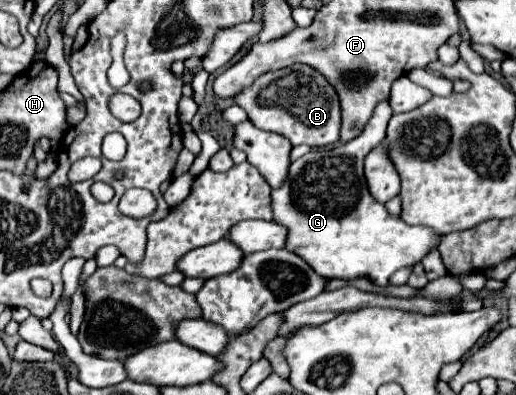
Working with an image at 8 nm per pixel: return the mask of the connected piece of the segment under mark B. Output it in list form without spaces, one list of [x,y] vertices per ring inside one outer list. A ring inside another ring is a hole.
[[[291,65],[279,71],[265,73],[255,79],[251,87],[245,87],[241,93],[229,99],[215,97],[215,107],[219,111],[239,105],[249,121],[257,125],[259,129],[279,133],[287,137],[293,145],[309,145],[309,147],[323,147],[339,141],[339,125],[341,125],[341,113],[339,113],[339,99],[333,87],[325,81],[323,75],[315,73],[309,65]]]

